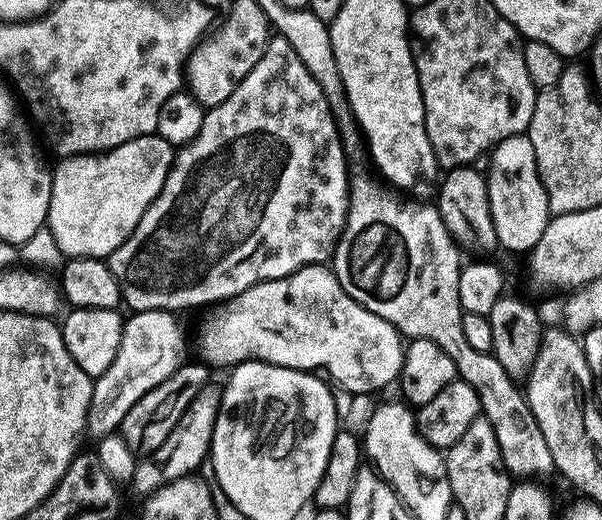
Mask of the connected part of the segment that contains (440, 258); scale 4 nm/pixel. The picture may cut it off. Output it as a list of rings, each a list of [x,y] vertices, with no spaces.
[[[359,187],[356,191],[354,188],[353,194],[350,196],[347,204],[347,224],[344,225],[339,242],[335,245],[335,254],[333,257],[373,257],[373,255],[383,257],[383,277],[391,277],[391,313],[383,319],[393,324],[399,331],[399,334],[406,337],[408,340],[424,339],[425,341],[433,341],[434,345],[439,346],[449,355],[455,366],[456,376],[460,379],[464,379],[464,381],[477,393],[477,397],[479,398],[479,410],[482,418],[487,419],[489,425],[493,425],[493,433],[497,433],[497,445],[501,449],[503,465],[506,467],[509,476],[514,477],[519,481],[527,481],[532,477],[539,477],[535,475],[552,474],[555,462],[549,453],[549,445],[545,445],[545,437],[541,437],[541,429],[537,425],[537,421],[529,409],[526,394],[521,390],[520,384],[519,387],[515,384],[518,382],[501,367],[493,354],[473,349],[469,345],[469,341],[465,341],[465,329],[463,328],[463,317],[465,312],[462,309],[461,301],[458,300],[458,277],[461,270],[461,262],[459,263],[459,251],[455,246],[457,246],[456,240],[453,238],[451,232],[448,231],[447,226],[444,225],[443,218],[439,216],[438,206],[431,205],[431,207],[421,207],[409,203],[398,203],[397,200],[390,199],[387,195],[378,195],[371,187]]]

